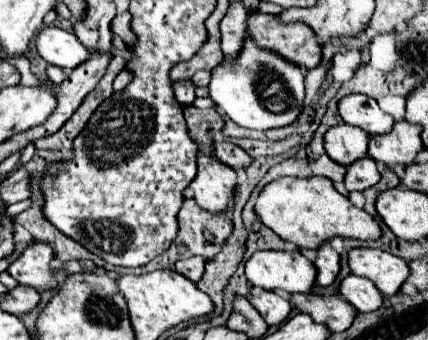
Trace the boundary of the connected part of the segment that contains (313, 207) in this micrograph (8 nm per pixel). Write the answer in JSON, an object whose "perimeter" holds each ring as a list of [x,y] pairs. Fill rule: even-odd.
{"perimeter":[[[279,178],[267,184],[255,204],[259,218],[285,242],[297,248],[319,250],[323,242],[331,238],[355,238],[355,240],[377,240],[381,236],[379,224],[361,208],[353,206],[349,198],[341,196],[333,182],[327,178]]]}

